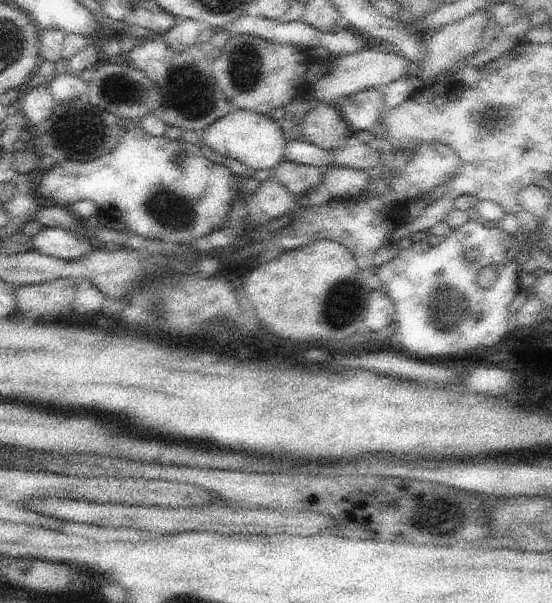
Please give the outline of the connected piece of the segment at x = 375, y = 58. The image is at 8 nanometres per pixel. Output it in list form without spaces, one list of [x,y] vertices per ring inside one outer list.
[[[377,45],[365,47],[357,53],[351,55],[343,55],[343,57],[335,57],[331,61],[331,65],[327,67],[327,73],[323,79],[319,79],[319,83],[315,83],[315,87],[307,87],[309,93],[317,99],[317,103],[325,103],[335,107],[339,99],[347,99],[351,95],[357,95],[359,91],[367,91],[367,89],[379,89],[385,91],[391,83],[395,83],[397,79],[403,79],[407,75],[411,61],[405,59],[403,55],[395,53],[381,53],[377,51]]]

